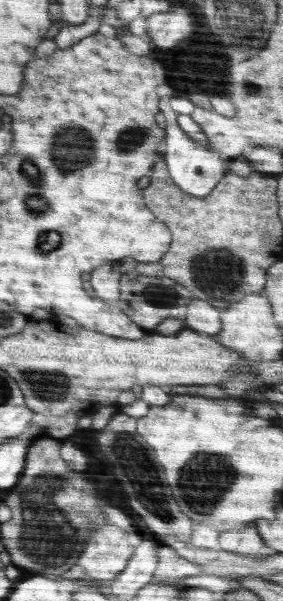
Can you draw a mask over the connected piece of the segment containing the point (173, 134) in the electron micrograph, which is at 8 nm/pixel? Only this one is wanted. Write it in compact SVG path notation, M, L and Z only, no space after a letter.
M163 95L159 101L159 112L165 118L165 138L164 138L164 163L168 170L168 175L172 178L173 183L182 189L185 193L193 197L205 197L205 193L211 193L213 187L219 183L224 176L222 155L214 150L208 150L200 143L191 141L177 125L175 113L170 107L169 95Z

